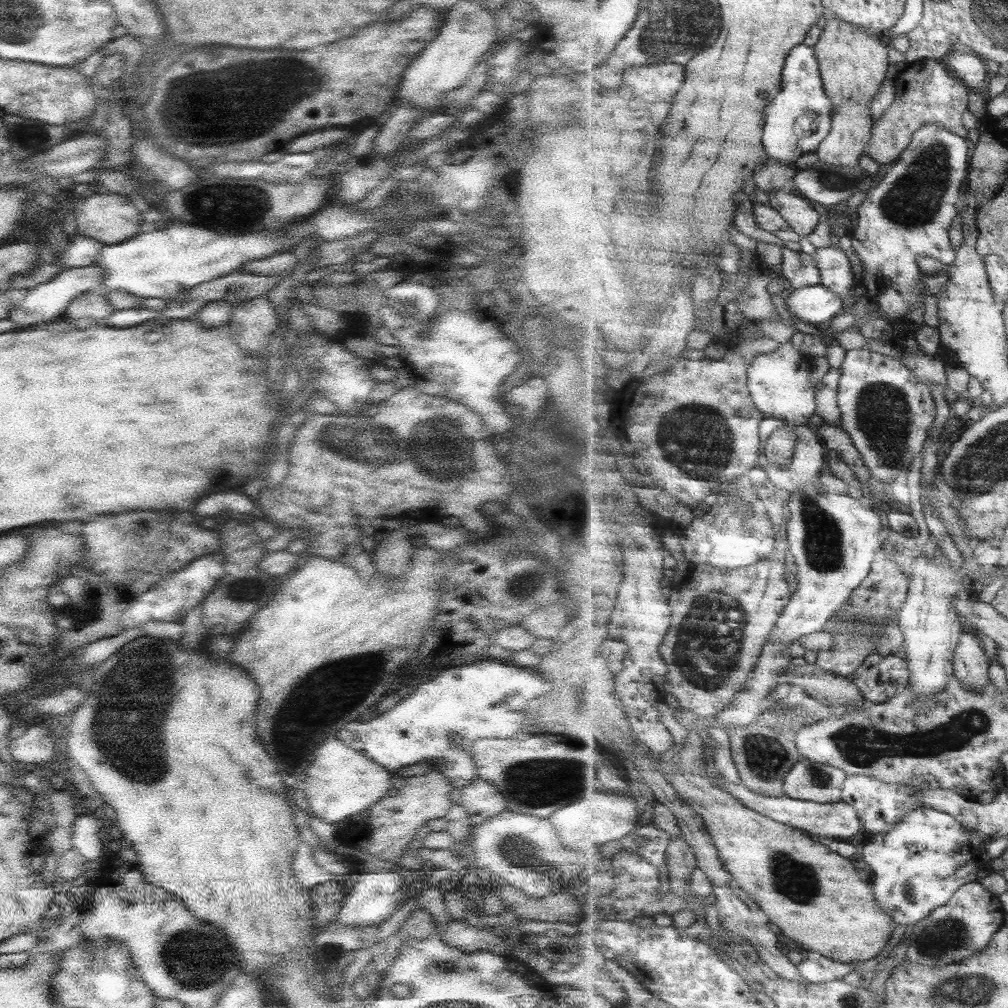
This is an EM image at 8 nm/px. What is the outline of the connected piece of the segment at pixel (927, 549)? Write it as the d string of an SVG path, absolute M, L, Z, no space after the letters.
M926 522L921 526L921 534L915 537L887 529L886 537L881 543L882 553L887 560L901 566L901 562L917 560L923 554L936 554L940 546L935 544L932 537Z

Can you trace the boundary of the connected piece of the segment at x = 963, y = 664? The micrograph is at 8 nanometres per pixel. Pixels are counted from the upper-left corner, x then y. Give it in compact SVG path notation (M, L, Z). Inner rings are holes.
M965 630L959 646L955 649L954 676L971 689L982 690L991 684L989 664L991 658L985 654L981 640Z

